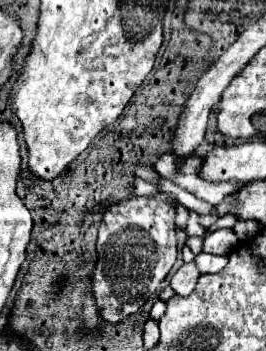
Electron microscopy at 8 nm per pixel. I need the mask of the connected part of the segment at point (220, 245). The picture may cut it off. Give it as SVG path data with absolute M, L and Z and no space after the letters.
M216 230L204 238L204 252L216 256L228 256L236 250L238 238L232 230Z

